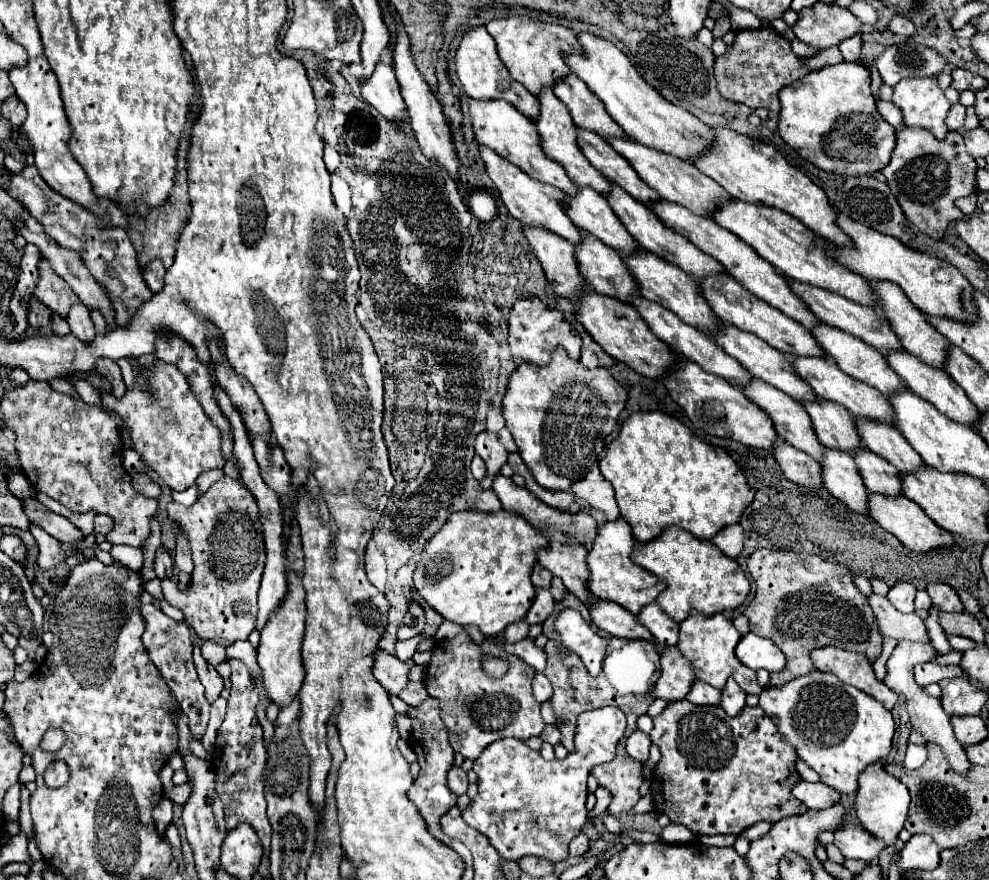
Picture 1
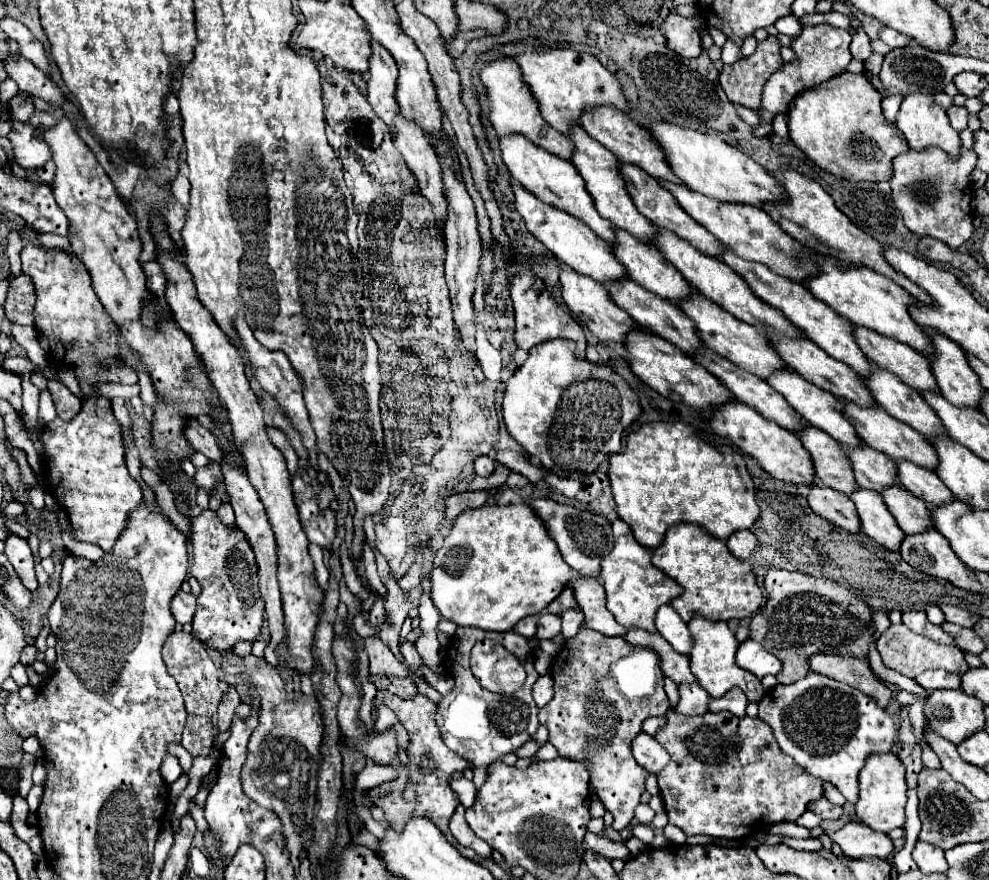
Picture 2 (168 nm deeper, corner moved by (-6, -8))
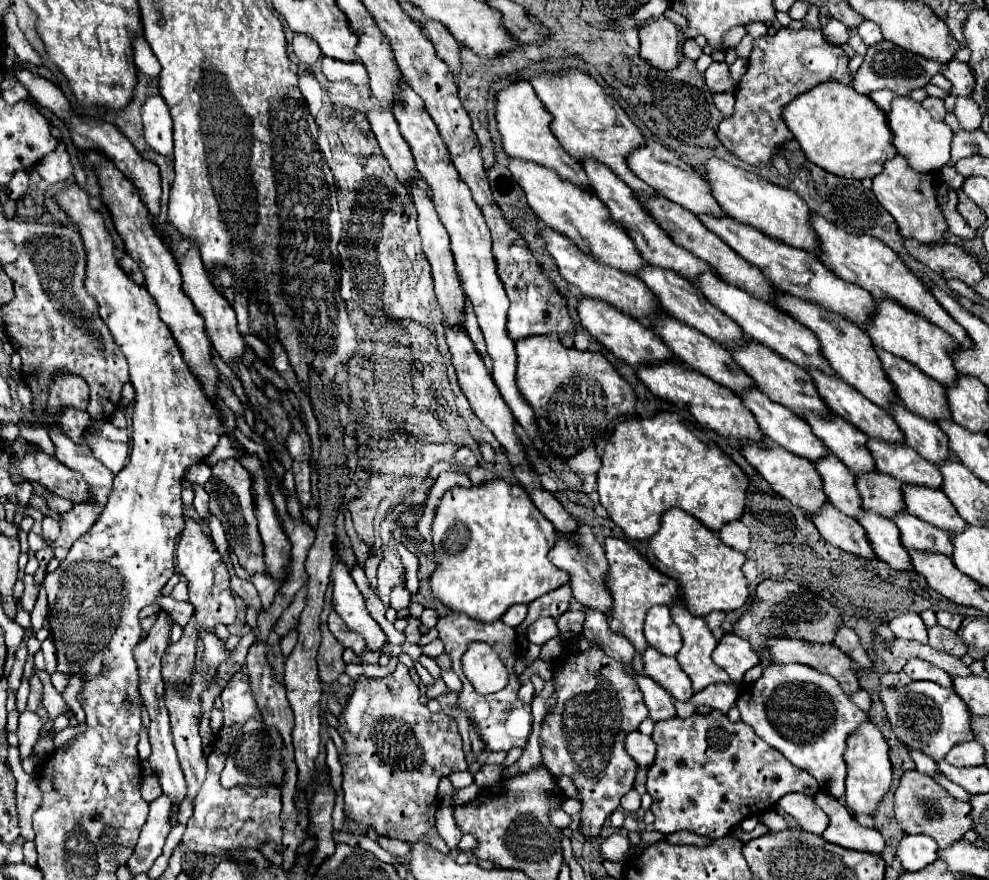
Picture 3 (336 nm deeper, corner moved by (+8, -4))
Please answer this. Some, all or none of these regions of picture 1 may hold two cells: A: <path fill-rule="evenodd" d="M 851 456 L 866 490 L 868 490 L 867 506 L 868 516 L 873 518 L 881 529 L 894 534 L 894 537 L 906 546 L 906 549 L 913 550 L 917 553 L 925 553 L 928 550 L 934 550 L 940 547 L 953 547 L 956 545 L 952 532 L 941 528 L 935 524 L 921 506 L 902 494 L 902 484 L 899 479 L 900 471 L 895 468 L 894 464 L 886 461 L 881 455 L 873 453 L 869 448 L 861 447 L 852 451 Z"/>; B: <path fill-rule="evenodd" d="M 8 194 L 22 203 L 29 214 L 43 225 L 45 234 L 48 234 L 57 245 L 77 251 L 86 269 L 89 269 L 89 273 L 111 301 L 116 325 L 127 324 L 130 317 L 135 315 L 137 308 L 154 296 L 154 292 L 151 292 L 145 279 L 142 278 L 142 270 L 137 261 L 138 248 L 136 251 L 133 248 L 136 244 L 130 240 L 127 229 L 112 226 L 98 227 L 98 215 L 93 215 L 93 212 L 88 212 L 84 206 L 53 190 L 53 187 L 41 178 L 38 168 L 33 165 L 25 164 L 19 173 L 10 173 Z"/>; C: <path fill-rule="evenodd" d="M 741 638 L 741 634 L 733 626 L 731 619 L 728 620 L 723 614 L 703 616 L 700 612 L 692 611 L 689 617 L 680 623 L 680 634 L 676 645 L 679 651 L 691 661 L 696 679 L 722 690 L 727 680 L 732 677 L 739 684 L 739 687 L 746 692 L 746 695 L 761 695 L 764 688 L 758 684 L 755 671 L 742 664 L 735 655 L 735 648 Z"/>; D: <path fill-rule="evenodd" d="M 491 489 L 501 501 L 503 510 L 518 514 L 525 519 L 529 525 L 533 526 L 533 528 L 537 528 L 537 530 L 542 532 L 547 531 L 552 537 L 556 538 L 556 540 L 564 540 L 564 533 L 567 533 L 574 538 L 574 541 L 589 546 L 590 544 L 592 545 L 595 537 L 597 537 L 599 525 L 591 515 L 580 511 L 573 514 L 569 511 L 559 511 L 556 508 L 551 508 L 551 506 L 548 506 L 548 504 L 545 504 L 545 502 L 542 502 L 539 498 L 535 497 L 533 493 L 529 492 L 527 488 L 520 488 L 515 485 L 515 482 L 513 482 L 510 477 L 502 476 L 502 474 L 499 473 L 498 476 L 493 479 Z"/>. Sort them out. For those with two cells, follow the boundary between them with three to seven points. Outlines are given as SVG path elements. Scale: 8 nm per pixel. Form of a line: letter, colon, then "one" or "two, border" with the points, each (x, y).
A: two, border (868, 492), (885, 494), (901, 494)
B: one
C: one
D: one

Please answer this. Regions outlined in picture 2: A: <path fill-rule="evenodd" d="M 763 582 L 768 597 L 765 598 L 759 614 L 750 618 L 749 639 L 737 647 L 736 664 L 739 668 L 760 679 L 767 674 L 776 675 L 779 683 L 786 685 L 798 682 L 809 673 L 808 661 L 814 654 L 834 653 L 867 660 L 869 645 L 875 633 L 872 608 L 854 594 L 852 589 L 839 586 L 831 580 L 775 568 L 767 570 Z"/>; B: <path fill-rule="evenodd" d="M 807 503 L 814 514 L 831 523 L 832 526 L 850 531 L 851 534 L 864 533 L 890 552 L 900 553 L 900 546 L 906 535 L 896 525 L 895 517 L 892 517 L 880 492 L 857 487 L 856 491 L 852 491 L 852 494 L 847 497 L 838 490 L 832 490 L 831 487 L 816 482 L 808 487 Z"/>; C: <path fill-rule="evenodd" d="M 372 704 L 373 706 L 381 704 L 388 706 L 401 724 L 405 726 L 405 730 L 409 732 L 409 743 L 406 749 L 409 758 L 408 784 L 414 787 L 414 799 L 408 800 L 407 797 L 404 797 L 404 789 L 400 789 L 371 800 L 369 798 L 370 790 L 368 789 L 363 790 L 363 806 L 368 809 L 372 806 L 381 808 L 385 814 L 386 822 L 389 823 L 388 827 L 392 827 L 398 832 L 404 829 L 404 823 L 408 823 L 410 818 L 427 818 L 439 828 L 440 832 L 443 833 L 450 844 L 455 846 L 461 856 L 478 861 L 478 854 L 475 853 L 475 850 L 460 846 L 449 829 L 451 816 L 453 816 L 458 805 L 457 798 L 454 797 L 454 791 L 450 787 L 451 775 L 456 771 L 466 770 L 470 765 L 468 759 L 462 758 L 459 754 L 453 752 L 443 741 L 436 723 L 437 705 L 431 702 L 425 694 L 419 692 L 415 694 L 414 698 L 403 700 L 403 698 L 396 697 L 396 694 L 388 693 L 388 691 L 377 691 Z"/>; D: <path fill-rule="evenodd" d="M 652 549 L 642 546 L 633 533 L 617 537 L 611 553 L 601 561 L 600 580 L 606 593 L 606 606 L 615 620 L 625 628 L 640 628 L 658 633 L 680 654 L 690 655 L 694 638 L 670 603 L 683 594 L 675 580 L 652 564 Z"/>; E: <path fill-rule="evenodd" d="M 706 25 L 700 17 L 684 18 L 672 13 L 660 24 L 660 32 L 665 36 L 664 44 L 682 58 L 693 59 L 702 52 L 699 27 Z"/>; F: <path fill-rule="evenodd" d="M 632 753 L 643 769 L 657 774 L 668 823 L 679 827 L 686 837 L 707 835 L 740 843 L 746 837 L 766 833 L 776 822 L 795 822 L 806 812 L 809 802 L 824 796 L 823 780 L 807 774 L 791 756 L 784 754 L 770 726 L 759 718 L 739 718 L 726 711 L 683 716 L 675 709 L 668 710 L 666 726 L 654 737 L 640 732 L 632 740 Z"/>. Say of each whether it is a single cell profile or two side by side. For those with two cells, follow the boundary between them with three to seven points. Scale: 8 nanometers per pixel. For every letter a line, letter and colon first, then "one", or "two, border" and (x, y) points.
A: two, border (749, 639), (757, 641), (780, 661), (781, 667), (776, 675)
B: two, border (848, 496), (857, 512), (862, 532)
C: one
D: two, border (669, 604), (661, 605), (655, 612), (654, 625), (657, 632)
E: one
F: two, border (654, 737), (669, 755), (669, 760), (657, 774)

